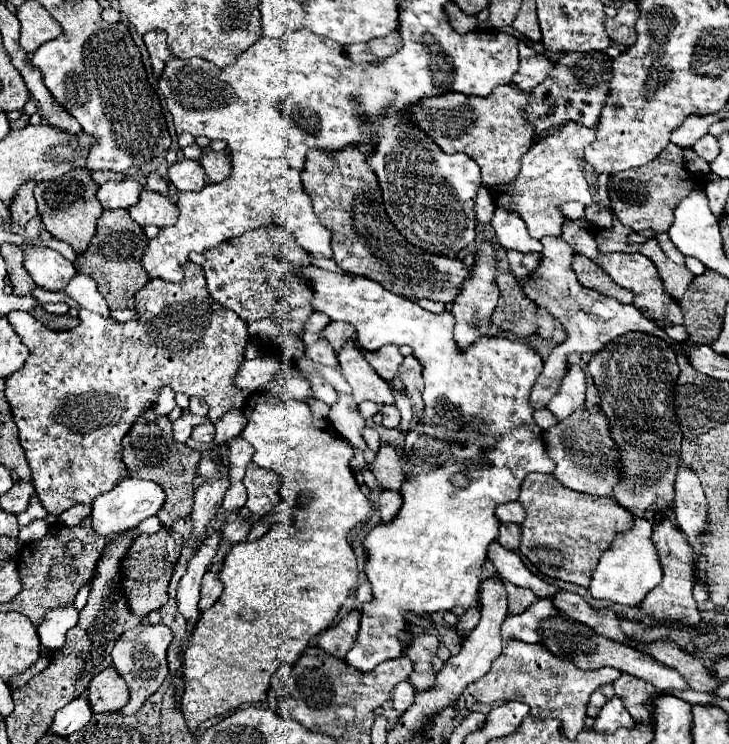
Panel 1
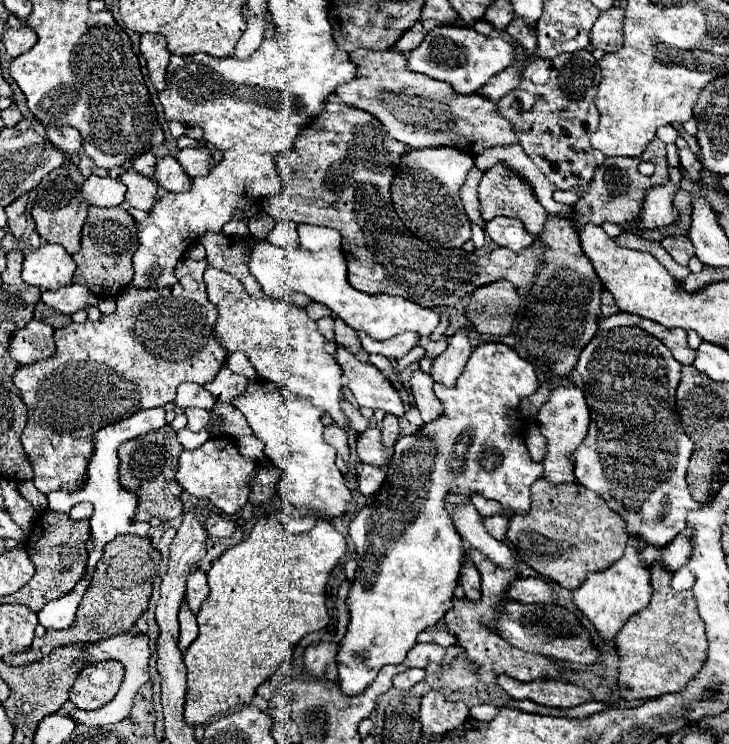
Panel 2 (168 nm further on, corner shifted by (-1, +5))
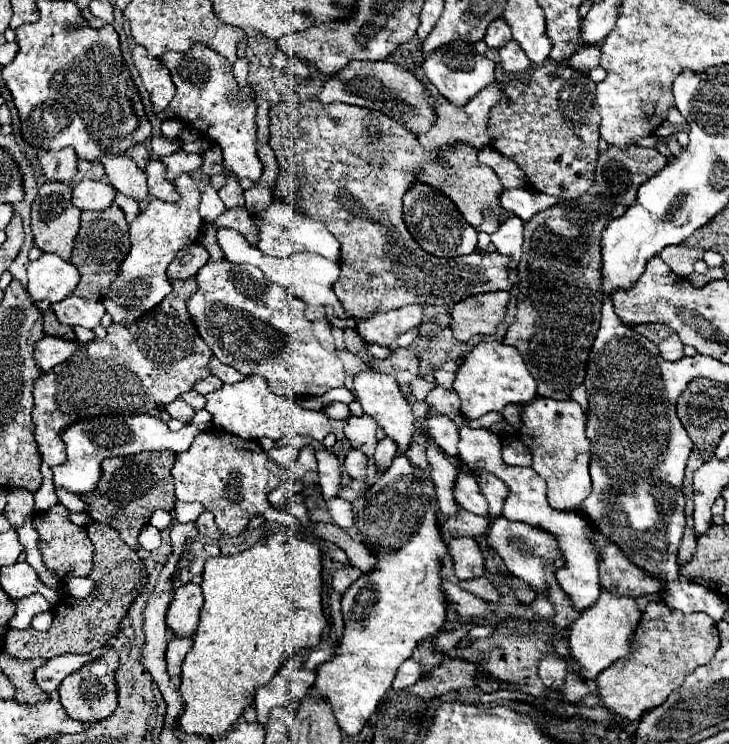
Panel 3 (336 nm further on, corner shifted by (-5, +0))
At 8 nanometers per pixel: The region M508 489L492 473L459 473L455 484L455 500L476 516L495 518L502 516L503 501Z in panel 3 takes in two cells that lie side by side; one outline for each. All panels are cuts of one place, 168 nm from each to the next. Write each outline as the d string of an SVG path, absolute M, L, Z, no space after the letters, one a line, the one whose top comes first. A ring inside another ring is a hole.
M478 471L475 476L483 495L487 498L490 518L502 516L503 501L508 494L507 486L499 478L492 476L492 473Z
M459 473L455 484L455 500L463 510L475 513L476 516L490 517L487 498L474 474Z

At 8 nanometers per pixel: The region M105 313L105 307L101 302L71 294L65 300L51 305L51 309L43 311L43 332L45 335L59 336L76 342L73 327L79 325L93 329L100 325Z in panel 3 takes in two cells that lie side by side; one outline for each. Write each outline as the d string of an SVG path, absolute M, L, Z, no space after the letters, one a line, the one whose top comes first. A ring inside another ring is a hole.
M74 294L51 305L51 310L64 325L71 328L79 325L86 329L100 325L101 318L106 313L101 302Z
M45 309L42 315L44 318L43 332L45 332L45 335L59 336L62 339L76 342L73 328L61 323L53 310Z

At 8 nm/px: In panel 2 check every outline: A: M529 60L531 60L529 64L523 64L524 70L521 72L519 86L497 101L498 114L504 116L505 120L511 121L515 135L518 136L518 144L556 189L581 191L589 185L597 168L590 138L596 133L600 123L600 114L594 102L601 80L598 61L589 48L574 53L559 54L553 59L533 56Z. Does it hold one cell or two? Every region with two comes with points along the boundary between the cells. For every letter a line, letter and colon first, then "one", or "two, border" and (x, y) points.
A: one

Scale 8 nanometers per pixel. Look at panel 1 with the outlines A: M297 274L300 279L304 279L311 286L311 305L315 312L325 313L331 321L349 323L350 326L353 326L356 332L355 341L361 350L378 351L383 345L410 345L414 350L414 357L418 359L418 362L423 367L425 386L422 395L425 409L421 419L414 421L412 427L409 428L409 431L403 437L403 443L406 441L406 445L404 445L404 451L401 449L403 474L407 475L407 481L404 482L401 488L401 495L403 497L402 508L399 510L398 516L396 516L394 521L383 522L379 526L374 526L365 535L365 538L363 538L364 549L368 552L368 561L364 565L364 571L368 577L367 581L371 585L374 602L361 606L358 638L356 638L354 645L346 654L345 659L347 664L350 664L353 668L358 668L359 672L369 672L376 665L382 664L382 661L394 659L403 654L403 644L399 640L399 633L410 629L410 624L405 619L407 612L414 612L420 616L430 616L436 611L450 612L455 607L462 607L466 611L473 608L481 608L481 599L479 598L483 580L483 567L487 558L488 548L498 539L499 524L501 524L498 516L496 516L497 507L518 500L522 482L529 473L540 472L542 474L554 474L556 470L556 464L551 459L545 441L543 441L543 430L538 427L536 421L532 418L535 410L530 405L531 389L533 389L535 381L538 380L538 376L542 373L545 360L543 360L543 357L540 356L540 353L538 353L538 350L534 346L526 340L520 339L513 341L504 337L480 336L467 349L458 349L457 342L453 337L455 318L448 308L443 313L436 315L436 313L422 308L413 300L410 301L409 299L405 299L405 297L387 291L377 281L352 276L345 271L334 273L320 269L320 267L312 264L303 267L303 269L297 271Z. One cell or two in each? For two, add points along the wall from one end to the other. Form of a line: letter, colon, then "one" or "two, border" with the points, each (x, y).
A: one

